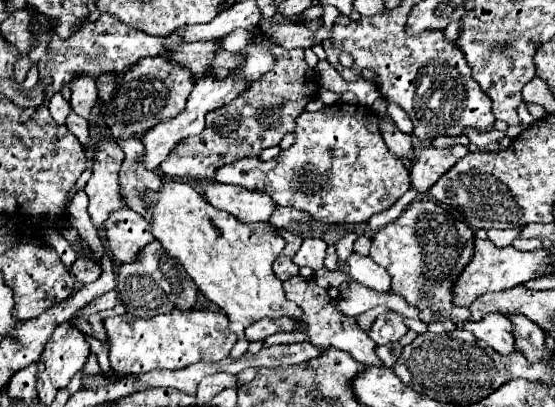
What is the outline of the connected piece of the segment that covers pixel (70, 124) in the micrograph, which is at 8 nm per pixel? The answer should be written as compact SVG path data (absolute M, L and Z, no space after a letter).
M74 111L66 117L66 127L72 135L76 135L76 139L84 145L88 145L88 121L84 117L78 117Z

